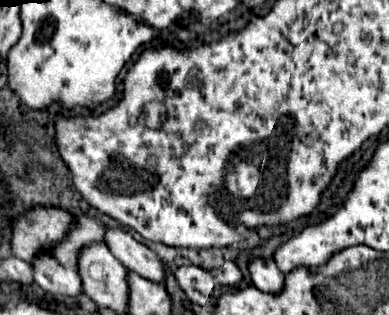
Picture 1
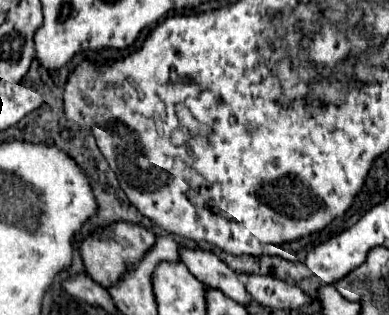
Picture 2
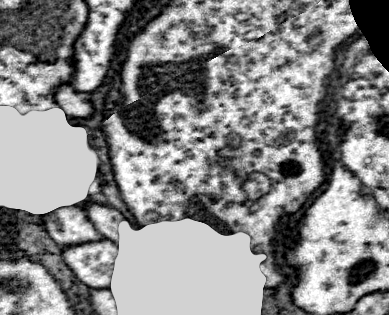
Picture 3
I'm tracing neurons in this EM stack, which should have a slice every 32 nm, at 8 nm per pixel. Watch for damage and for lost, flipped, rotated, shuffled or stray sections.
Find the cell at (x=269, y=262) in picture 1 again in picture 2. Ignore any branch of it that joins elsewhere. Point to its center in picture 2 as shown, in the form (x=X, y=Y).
(x=334, y=307)

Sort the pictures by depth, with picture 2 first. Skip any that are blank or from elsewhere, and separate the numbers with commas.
2, 3, 1

